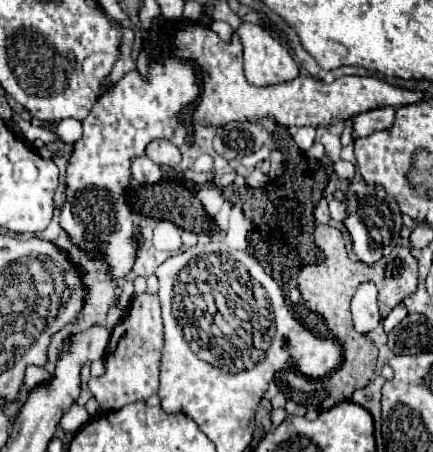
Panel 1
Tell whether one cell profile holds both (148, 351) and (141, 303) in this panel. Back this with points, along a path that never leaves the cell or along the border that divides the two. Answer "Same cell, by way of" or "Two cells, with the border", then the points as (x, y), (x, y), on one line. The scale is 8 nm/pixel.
Same cell, by way of (144, 325)

